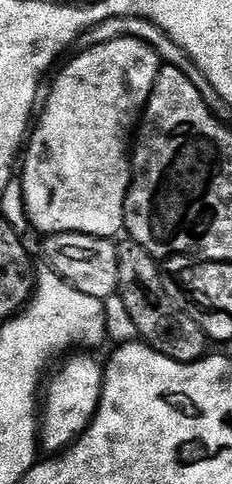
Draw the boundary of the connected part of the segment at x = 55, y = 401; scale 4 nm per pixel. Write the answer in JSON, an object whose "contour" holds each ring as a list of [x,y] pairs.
{"contour":[[[74,354],[74,359],[66,358],[57,376],[48,380],[43,391],[43,414],[39,419],[39,443],[49,453],[61,453],[77,442],[85,428],[93,421],[97,405],[101,402],[101,387],[105,383],[102,360],[92,359],[92,354]]]}

